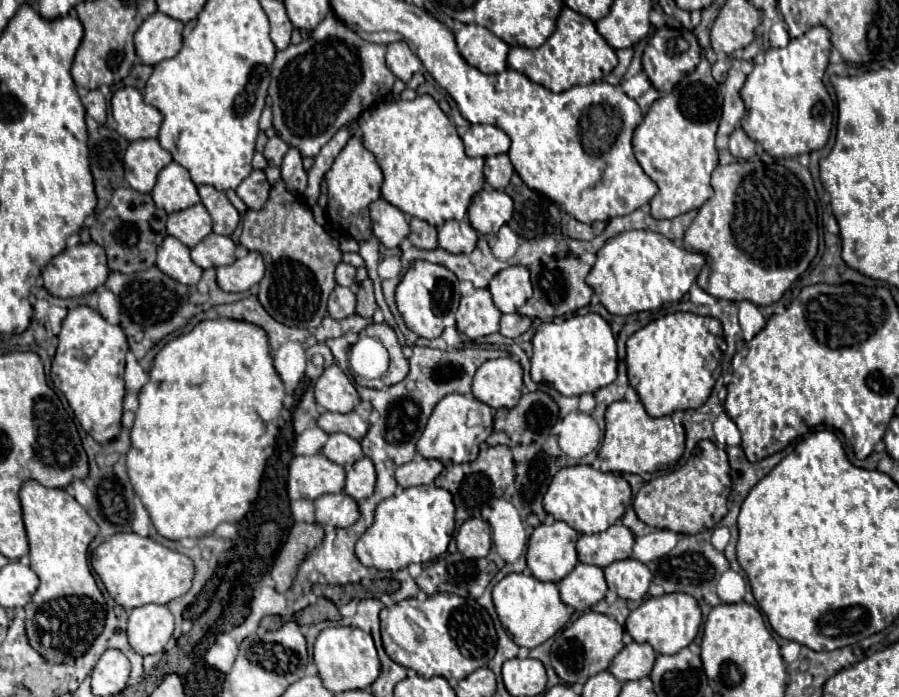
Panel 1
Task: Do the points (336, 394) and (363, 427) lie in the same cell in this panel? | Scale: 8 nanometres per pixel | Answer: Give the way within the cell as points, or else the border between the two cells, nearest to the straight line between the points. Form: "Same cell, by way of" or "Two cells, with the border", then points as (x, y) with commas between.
Two cells, with the border (322, 412), (328, 411), (347, 414), (349, 411), (354, 410), (355, 405), (357, 405), (357, 403), (360, 400)

